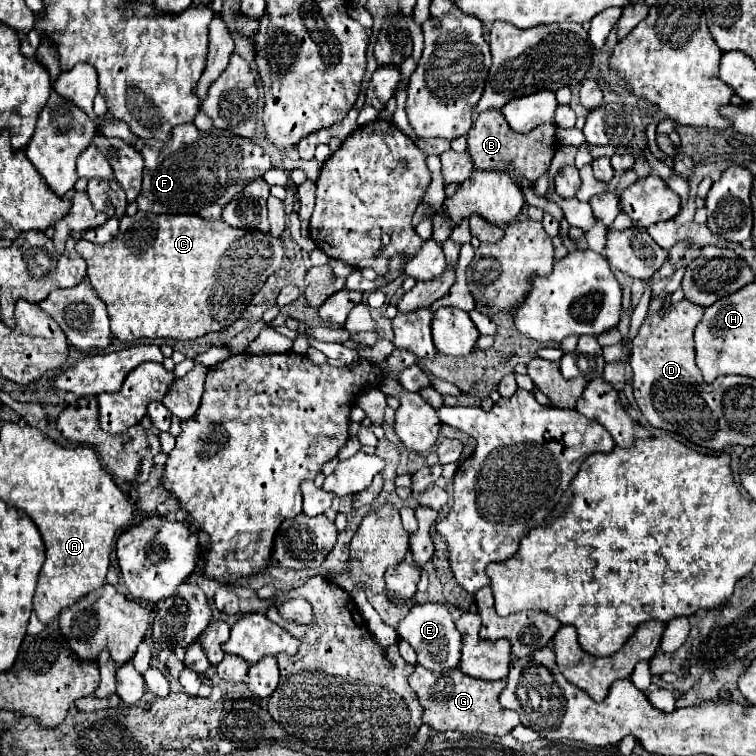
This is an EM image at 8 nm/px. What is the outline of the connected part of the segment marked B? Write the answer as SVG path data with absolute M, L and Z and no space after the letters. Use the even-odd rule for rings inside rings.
M486 110L474 120L474 128L470 128L466 140L468 140L468 154L474 160L474 166L480 170L502 170L508 172L514 180L520 176L526 176L530 182L536 182L538 176L542 176L550 160L556 152L556 136L554 136L554 124L540 124L528 134L518 134L514 132L508 124L506 118L502 116L500 110Z

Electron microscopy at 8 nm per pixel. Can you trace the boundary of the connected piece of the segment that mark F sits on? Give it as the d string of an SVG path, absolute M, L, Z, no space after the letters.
M182 124L174 128L168 142L146 140L140 154L144 158L144 180L142 192L136 198L138 208L154 214L196 214L206 220L218 220L222 208L234 198L234 194L242 192L244 184L248 184L254 178L260 178L272 166L270 156L252 140L234 136L232 132L218 128L202 132L194 124Z

